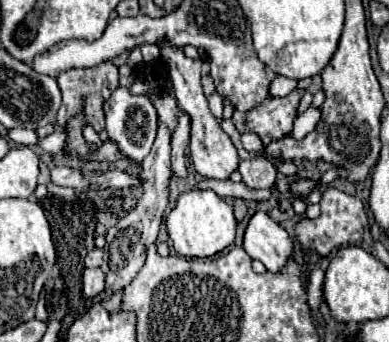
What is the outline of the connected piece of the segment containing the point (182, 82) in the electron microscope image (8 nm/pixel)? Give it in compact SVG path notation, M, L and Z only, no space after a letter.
M163 41L163 45L159 45L159 49L161 49L161 59L167 63L177 103L191 117L189 153L191 153L195 171L205 179L229 179L231 173L239 169L241 159L239 159L239 153L237 153L233 141L219 127L219 121L209 111L207 97L203 95L203 89L201 89L201 59L189 59L183 53L183 49L175 49L175 45L167 45L167 41Z

